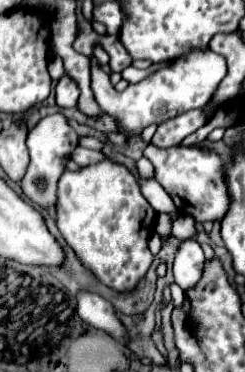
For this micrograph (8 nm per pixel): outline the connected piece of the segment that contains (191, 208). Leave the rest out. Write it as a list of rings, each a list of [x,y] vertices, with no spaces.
[[[155,145],[145,147],[145,157],[155,167],[155,179],[161,183],[161,187],[169,193],[173,203],[177,205],[179,213],[191,215],[195,221],[219,221],[223,213],[229,209],[229,195],[227,185],[223,181],[223,161],[221,157],[207,147],[169,147],[159,149]]]

